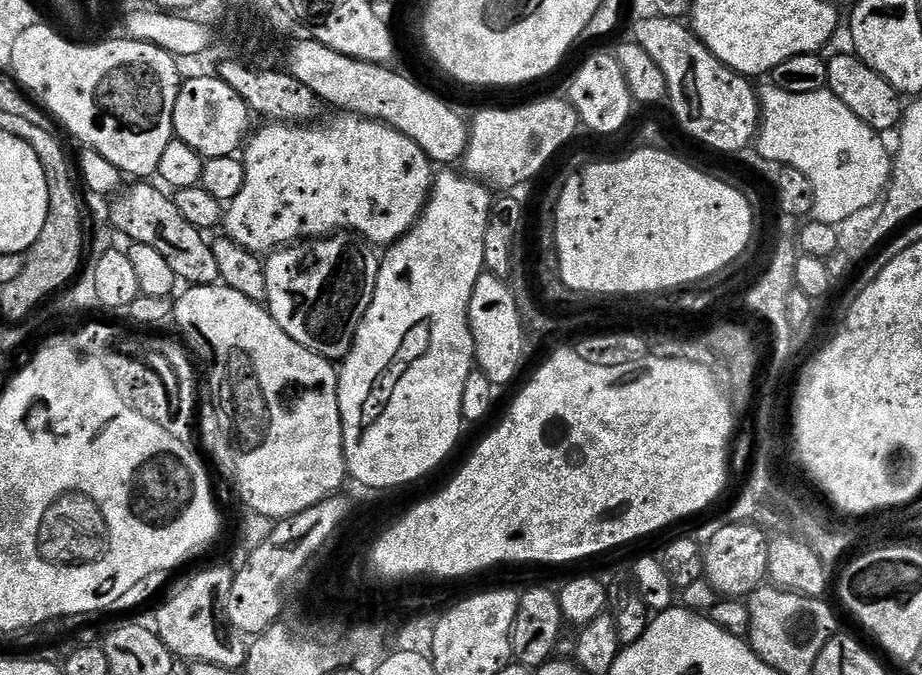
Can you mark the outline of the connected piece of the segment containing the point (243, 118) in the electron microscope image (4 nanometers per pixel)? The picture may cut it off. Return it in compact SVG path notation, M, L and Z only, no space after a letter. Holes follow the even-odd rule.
M219 75L192 76L181 83L178 98L174 102L175 139L186 142L190 150L197 152L205 160L236 156L238 149L245 143L253 117L248 111L246 102L220 80ZM249 127L249 128L248 128ZM237 147L237 148L236 148Z

